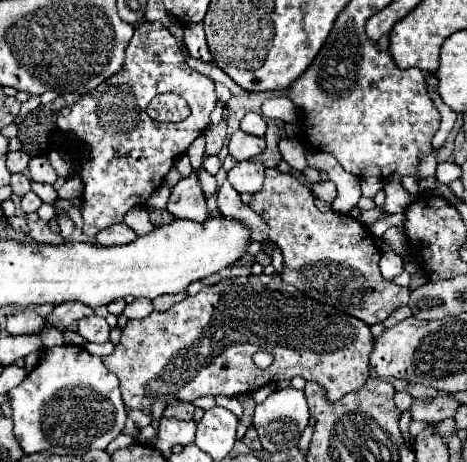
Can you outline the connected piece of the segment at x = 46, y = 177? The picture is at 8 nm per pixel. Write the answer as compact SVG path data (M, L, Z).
M35 156L35 158L31 158L29 172L31 172L31 180L35 180L35 182L53 184L57 180L57 174L55 174L51 162L47 160L47 156Z

